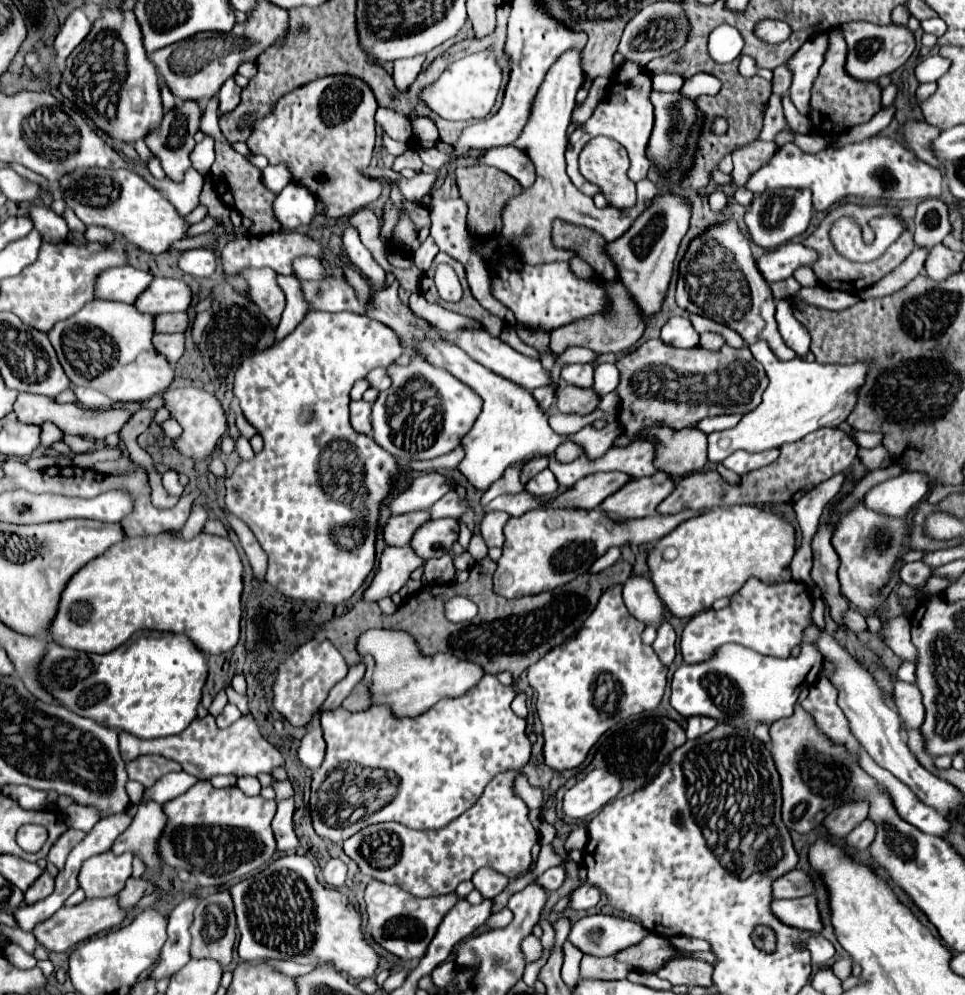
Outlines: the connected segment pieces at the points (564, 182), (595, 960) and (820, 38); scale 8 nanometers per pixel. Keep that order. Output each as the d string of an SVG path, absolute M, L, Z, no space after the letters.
M569 49L557 59L557 63L551 65L551 69L545 75L545 81L541 83L535 95L529 121L523 133L519 135L519 139L513 143L517 145L519 151L525 151L529 155L529 159L535 165L537 179L529 189L523 189L519 197L513 197L505 203L501 211L501 217L505 223L501 237L515 239L515 247L519 255L523 255L525 263L537 265L537 263L549 263L549 261L569 261L569 251L555 247L551 241L551 223L555 217L561 217L563 221L569 221L575 225L585 225L601 233L607 241L615 241L629 229L633 219L657 195L657 185L645 179L639 183L639 199L637 199L637 205L641 207L639 211L615 209L611 205L605 209L597 209L593 199L577 191L575 185L569 181L569 175L565 173L565 147L567 147L567 127L571 123L571 111L575 107L575 95L585 83L585 71L581 61L583 61L583 49Z
M583 955L583 961L581 961L581 977L593 977L593 979L625 979L631 971L635 971L631 965L619 963L615 957Z
M825 33L813 35L809 41L803 43L803 47L787 63L789 71L793 73L793 85L789 89L789 95L795 107L799 109L799 113L803 115L809 111L811 87L825 61L827 49L829 49L829 35Z

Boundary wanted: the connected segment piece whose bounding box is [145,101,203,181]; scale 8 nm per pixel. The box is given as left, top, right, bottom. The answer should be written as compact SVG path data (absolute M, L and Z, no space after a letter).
M183 101L183 105L165 111L161 123L157 127L153 127L147 137L145 143L151 149L153 155L157 155L161 159L161 167L163 171L173 179L173 181L181 181L185 169L191 167L189 161L189 153L193 151L193 135L199 131L199 123L201 123L201 115L203 115L203 107L197 101Z

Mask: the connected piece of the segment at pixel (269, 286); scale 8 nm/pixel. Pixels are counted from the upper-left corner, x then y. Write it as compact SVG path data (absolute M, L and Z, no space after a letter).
M245 269L241 273L251 299L261 307L261 311L269 317L273 325L279 323L285 309L285 295L275 283L275 275L277 273L271 269Z

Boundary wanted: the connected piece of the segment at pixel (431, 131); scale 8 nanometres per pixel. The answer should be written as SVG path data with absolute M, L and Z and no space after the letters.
M415 119L413 121L413 133L415 139L435 139L437 141L437 127L427 119Z

